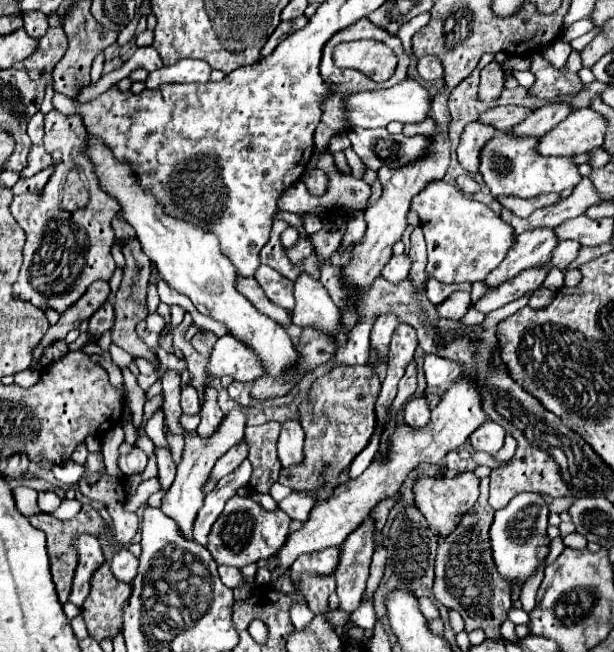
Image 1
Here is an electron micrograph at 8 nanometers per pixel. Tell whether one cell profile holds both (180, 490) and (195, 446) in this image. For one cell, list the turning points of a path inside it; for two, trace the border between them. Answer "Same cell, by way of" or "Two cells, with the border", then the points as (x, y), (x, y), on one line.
Same cell, by way of (187, 468)

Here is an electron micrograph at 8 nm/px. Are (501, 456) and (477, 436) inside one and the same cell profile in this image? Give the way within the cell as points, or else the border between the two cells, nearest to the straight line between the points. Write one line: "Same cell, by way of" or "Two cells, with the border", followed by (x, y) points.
Two cells, with the border (493, 455), (495, 455), (495, 453), (497, 453), (497, 451), (499, 451), (503, 447), (505, 435), (507, 433)

